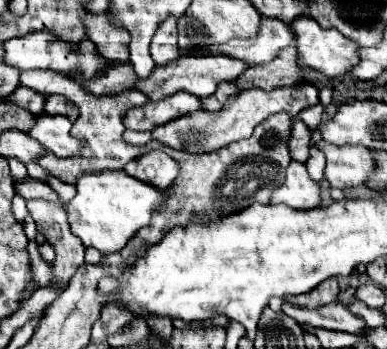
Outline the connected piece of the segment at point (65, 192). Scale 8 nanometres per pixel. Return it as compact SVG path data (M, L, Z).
M50 173L46 175L46 183L58 193L58 197L66 203L66 201L70 201L70 197L74 197L74 185L68 185L68 183L62 183L62 181L58 181L56 177L52 177Z

